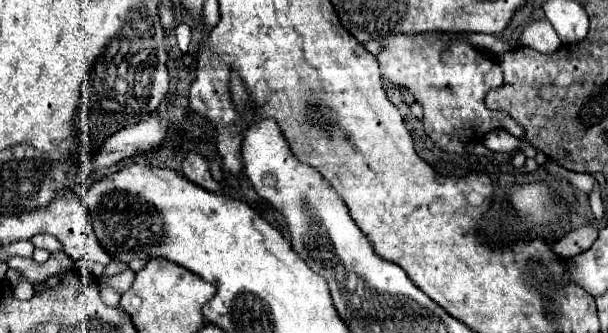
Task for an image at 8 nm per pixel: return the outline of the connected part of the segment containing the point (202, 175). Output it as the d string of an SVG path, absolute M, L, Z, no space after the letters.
M188 153L188 157L184 159L182 163L184 167L184 175L196 183L198 187L206 189L206 191L212 191L212 193L222 193L222 187L220 183L216 183L208 171L208 161L204 157L200 157L198 153Z

